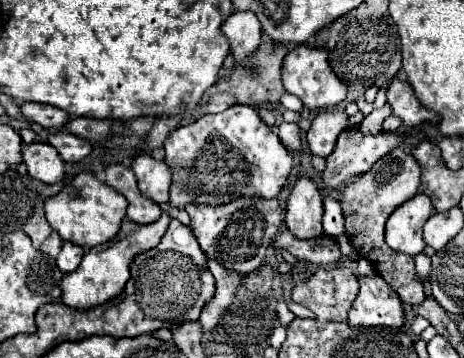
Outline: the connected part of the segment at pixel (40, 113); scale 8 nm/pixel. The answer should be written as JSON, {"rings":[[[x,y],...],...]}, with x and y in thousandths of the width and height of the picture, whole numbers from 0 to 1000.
{"rings":[[[56,285],[47,296],[47,318],[91,358],[138,358],[151,335],[151,318],[142,318],[138,307],[125,307],[116,296],[91,296],[78,285]]]}

